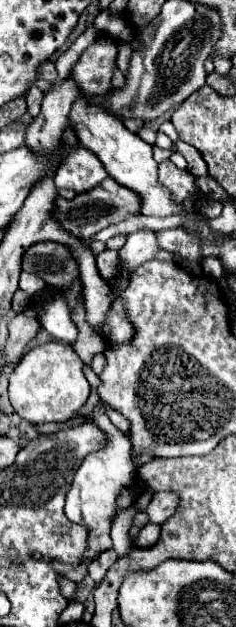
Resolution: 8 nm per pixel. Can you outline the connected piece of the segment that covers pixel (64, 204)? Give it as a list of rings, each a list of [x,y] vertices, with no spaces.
[[[105,178],[99,186],[95,186],[89,192],[77,194],[73,200],[65,200],[57,196],[55,200],[55,218],[59,218],[59,224],[69,230],[75,238],[89,238],[97,234],[99,230],[107,228],[109,224],[117,224],[119,220],[125,220],[129,216],[137,216],[141,208],[141,200],[135,192],[123,188],[113,178]]]

